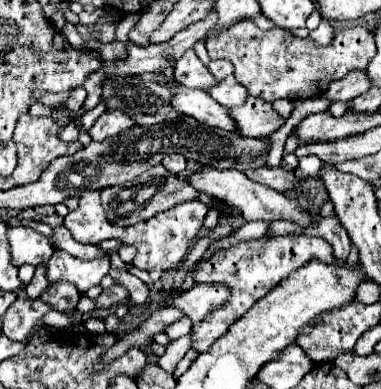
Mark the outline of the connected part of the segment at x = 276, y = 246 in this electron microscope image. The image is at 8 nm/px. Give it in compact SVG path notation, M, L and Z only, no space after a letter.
M288 235L288 237L274 237L270 241L246 241L236 247L230 247L226 251L220 251L212 257L208 257L202 267L194 273L196 283L224 283L230 285L232 297L222 309L216 309L210 313L202 323L192 327L192 337L194 337L194 347L204 353L210 349L210 345L220 339L228 327L238 321L260 297L264 297L268 291L272 291L282 279L286 279L294 269L306 265L310 259L320 259L320 261L330 261L334 263L334 255L330 249L330 243L320 239L320 237L306 237L306 235Z

